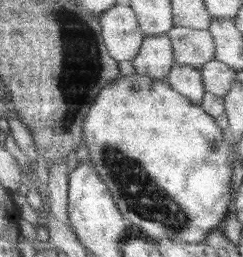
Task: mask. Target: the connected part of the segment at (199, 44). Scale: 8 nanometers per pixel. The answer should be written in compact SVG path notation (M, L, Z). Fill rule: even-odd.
M175 27L168 36L173 42L175 60L180 64L200 69L217 58L217 43L209 30Z

